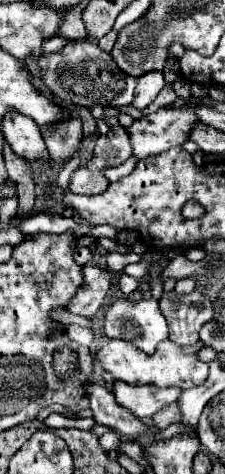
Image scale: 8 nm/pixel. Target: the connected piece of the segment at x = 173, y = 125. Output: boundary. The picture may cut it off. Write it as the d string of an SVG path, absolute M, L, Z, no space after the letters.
M193 97L183 107L159 107L155 113L137 119L127 129L127 133L131 135L133 155L145 159L149 155L163 153L175 145L183 145L185 141L189 141L191 129L201 123L195 115L197 105L199 99Z

